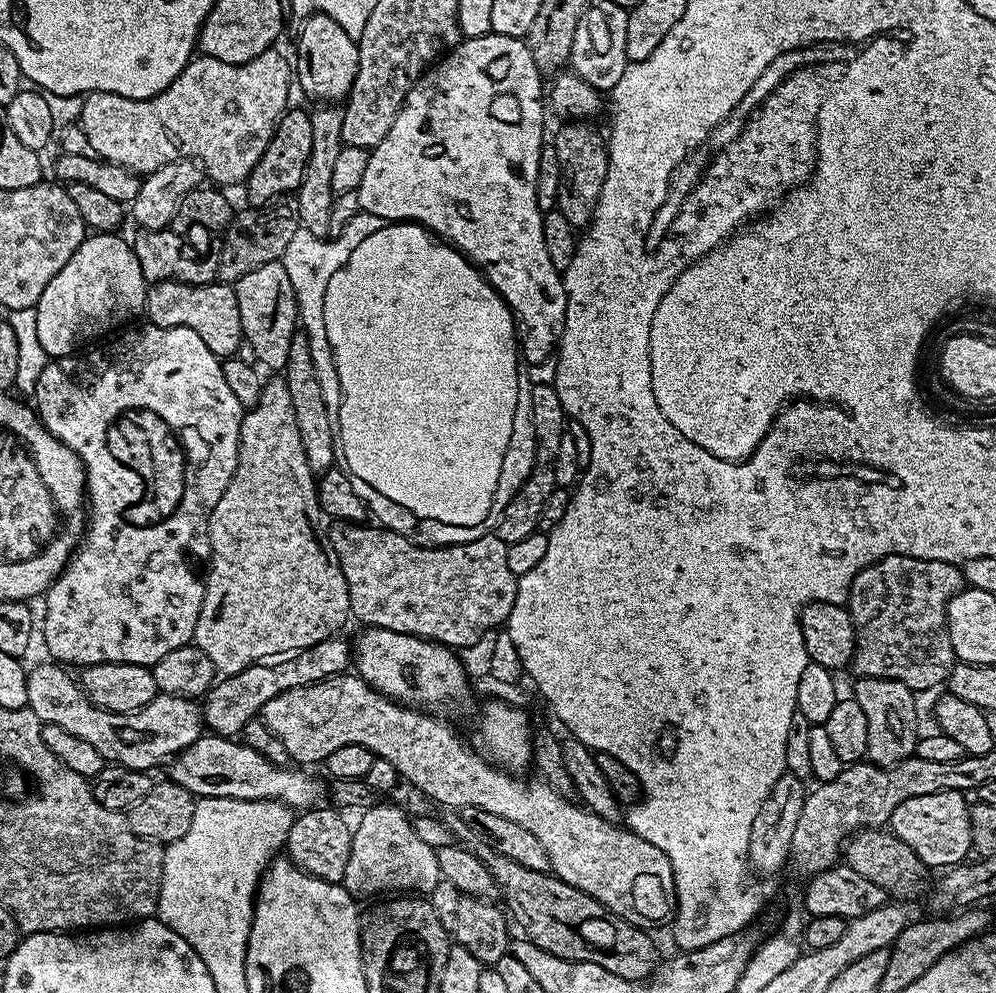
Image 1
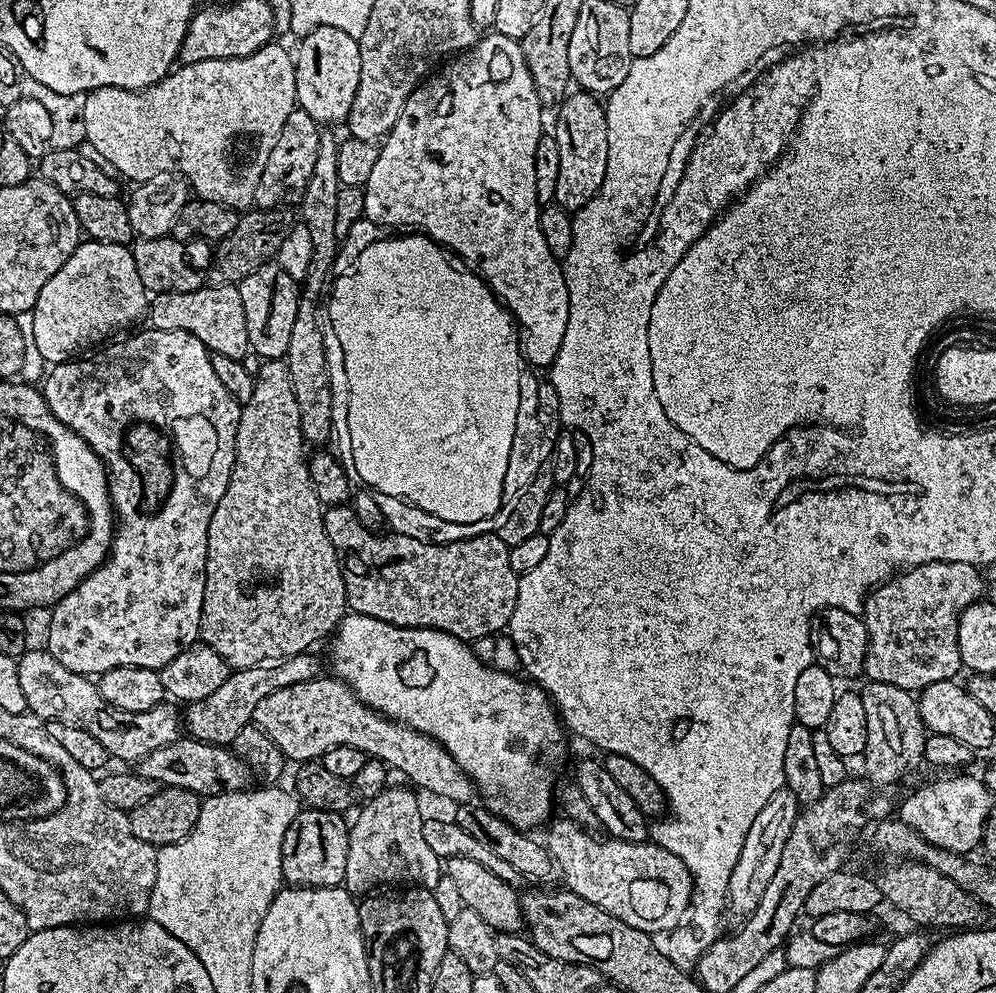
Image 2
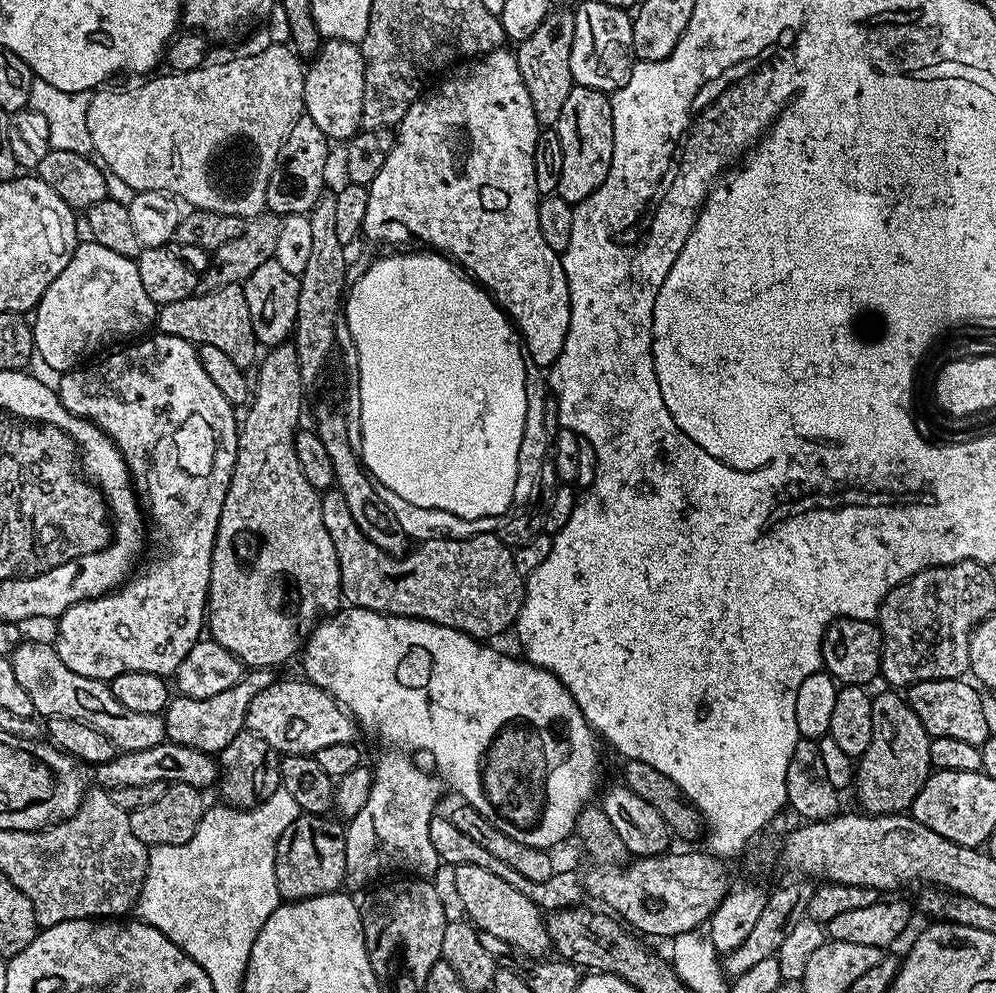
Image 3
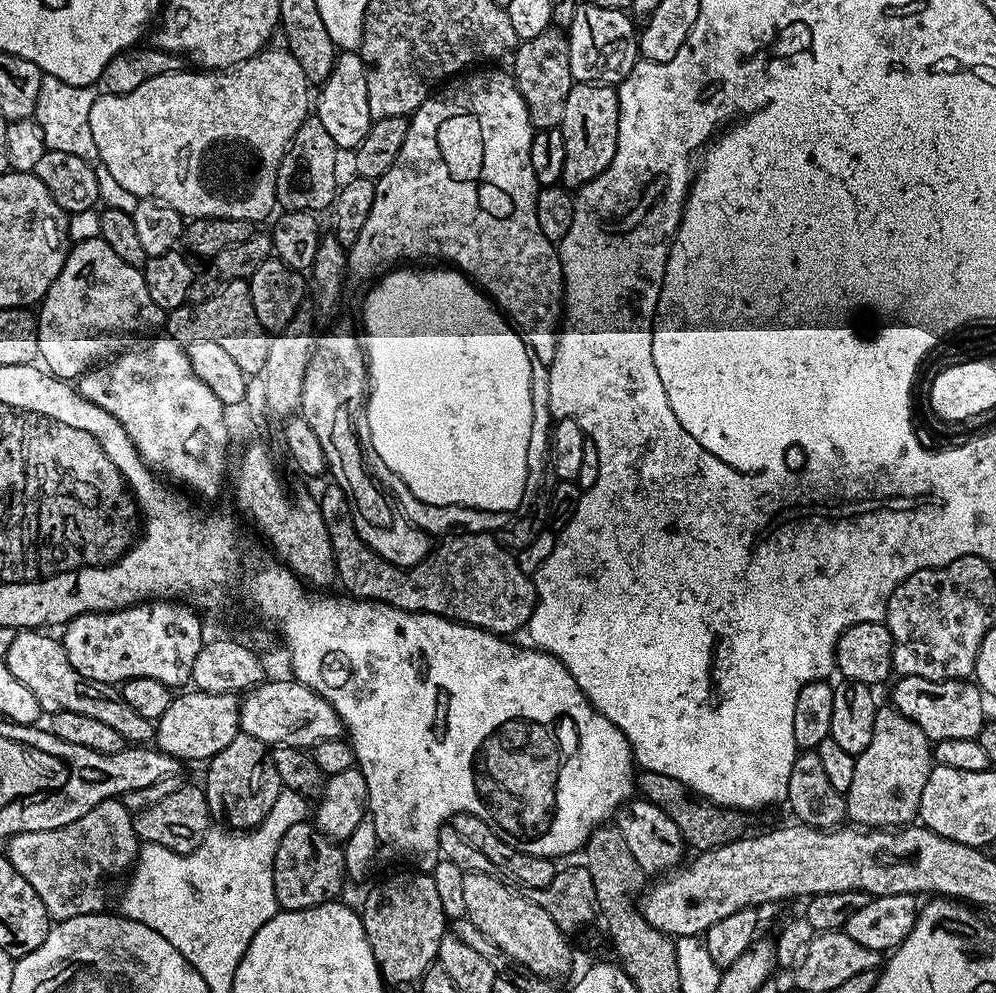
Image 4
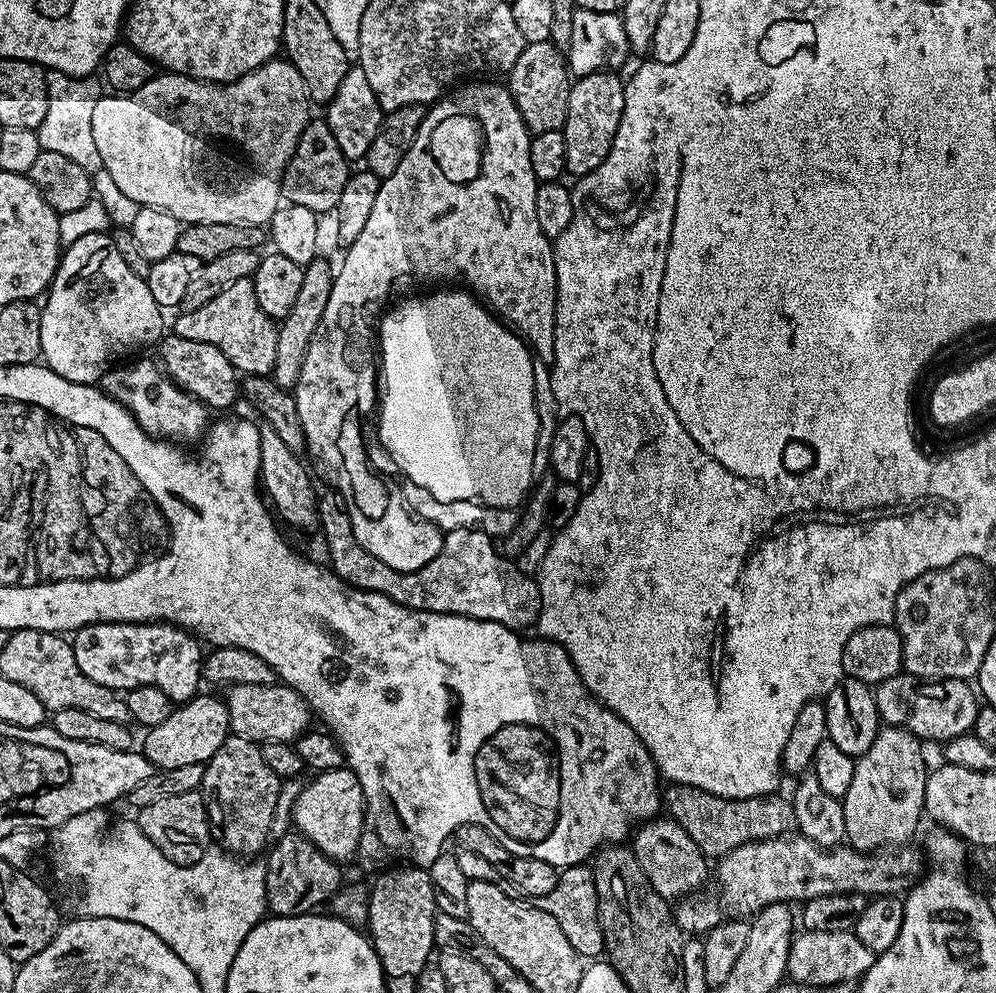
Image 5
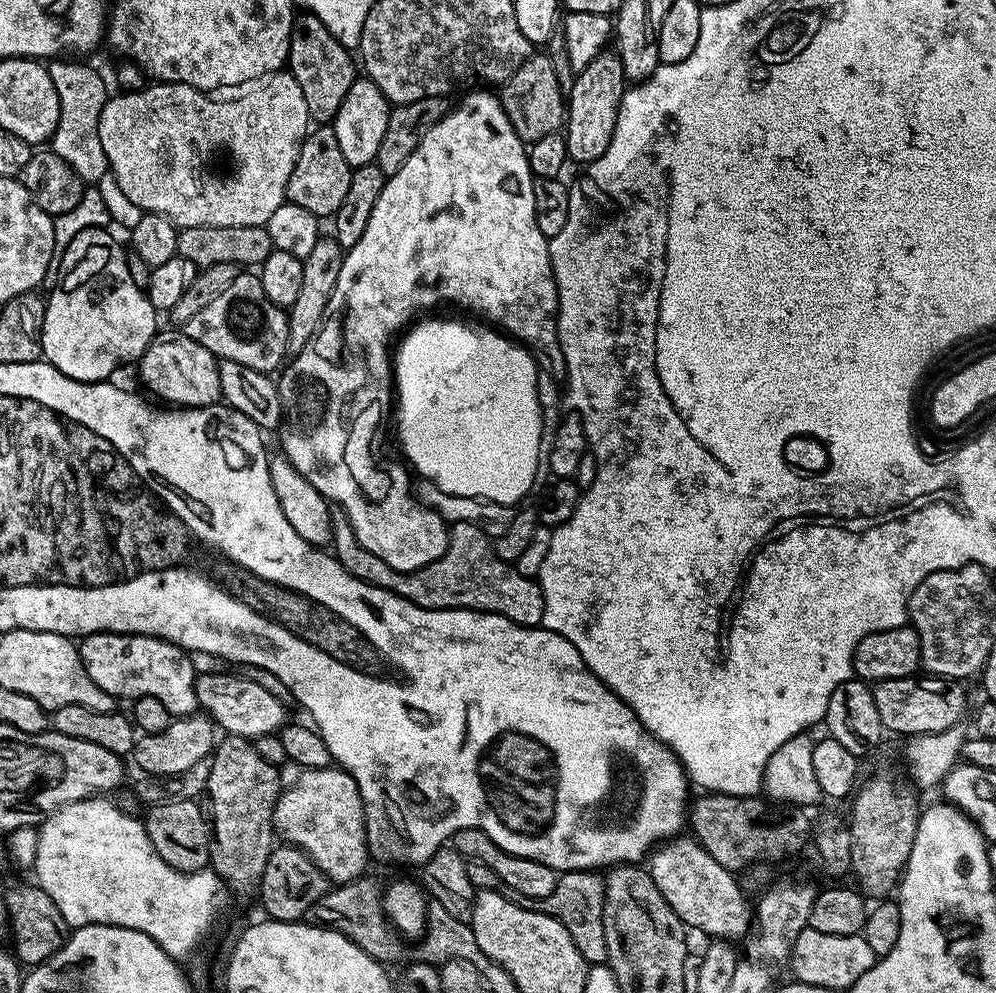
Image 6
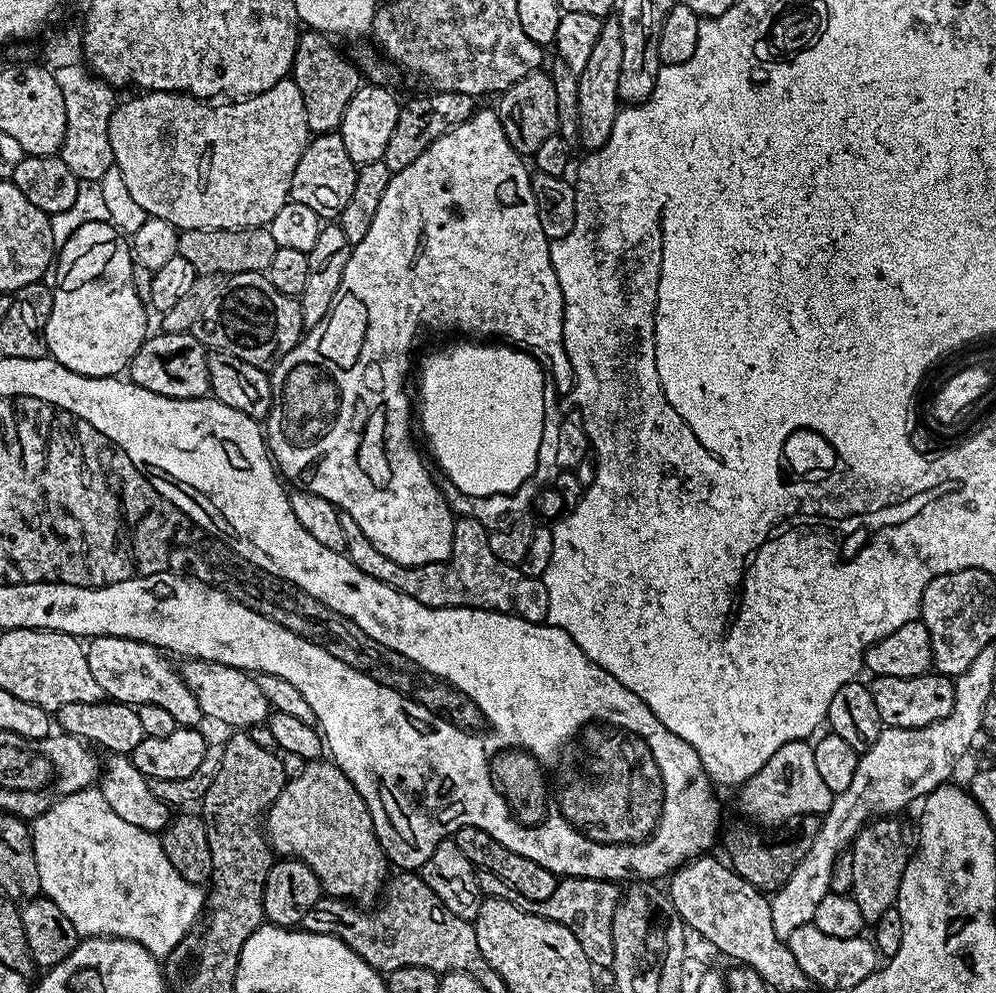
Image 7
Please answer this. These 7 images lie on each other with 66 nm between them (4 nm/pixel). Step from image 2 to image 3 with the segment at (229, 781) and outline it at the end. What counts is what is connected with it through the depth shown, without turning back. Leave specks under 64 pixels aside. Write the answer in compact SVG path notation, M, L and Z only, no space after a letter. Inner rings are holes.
M165 742L150 746L150 750L120 752L116 759L95 765L96 780L101 789L111 790L122 786L146 786L146 782L162 782L171 785L185 783L201 790L215 785L218 780L218 760L213 753L194 750L190 746Z

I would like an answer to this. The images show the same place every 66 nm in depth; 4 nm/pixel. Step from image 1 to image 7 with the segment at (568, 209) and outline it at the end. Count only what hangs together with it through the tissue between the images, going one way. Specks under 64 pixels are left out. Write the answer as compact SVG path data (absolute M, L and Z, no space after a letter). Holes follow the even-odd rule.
M608 18L601 23L598 42L590 59L581 70L578 80L578 126L580 127L578 144L584 150L601 148L614 130L618 105L621 103L618 94L618 73L622 71L622 26L619 19Z

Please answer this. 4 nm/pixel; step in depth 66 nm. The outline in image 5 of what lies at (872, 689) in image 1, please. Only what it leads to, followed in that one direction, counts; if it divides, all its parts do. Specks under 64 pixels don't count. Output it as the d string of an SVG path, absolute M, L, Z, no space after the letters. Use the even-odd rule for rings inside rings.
M881 727L874 746L856 760L850 790L842 798L845 839L849 847L872 852L909 845L923 821L924 795L930 764L924 761L925 745L905 728Z

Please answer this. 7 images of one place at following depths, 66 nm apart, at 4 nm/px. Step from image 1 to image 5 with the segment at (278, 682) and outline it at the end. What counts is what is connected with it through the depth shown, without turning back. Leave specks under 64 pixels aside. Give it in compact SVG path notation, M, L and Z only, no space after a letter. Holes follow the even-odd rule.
M198 694L193 700L187 700L184 704L176 704L170 718L166 718L166 722L147 729L143 733L142 751L144 757L151 762L153 769L174 770L178 766L205 765L216 753L218 746L226 742L230 734L227 703L221 697L219 700L216 696L204 695Z

